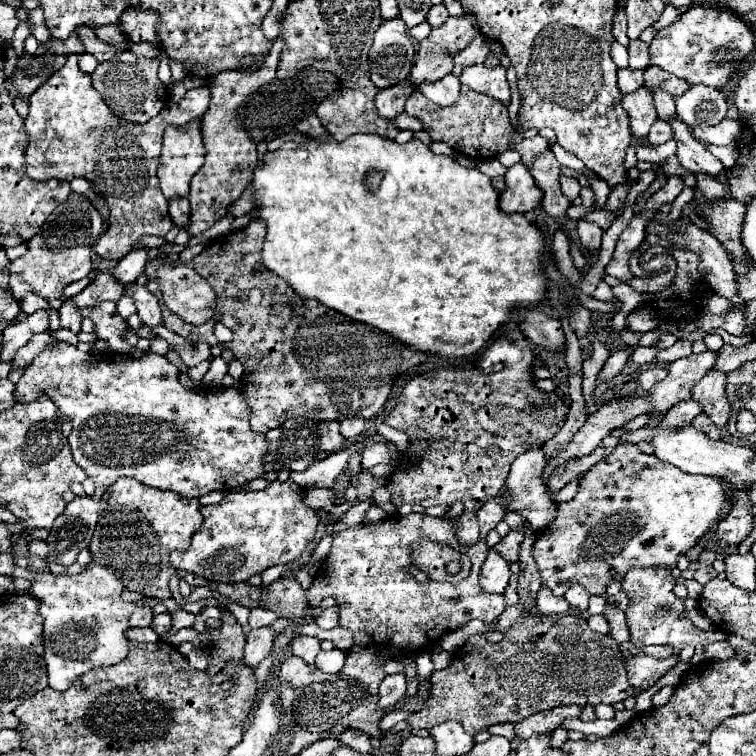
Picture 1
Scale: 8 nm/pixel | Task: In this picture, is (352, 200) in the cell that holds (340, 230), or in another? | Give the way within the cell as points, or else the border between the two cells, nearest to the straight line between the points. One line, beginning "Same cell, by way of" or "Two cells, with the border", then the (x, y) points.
Same cell, by way of (353, 216)

